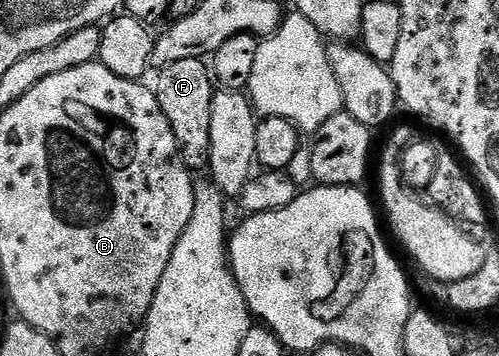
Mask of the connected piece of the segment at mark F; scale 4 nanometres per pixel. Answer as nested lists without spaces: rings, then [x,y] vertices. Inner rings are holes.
[[[201,58],[177,60],[154,76],[156,77],[155,82],[153,81],[155,99],[165,120],[169,120],[169,128],[173,128],[179,159],[192,172],[206,171],[210,164],[210,116],[213,111],[213,98],[217,91],[212,67]]]

